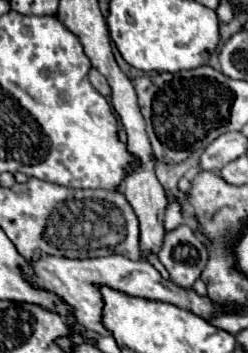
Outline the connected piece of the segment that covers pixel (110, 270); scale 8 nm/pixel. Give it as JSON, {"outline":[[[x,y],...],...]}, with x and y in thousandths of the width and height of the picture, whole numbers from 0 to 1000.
{"outline":[[[472,720],[423,725],[423,731],[351,731],[351,737],[278,737],[254,725],[165,725],[157,737],[141,737],[125,748],[133,748],[133,776],[109,782],[109,793],[149,816],[181,816],[190,827],[214,827],[238,850],[262,850],[262,861],[278,861],[294,873],[294,907],[310,907],[327,924],[343,924],[351,935],[375,935],[407,952],[431,952],[431,941],[423,941],[415,918],[399,912],[415,850],[407,850],[407,833],[383,805],[423,805],[423,810],[448,810],[448,816],[528,833],[528,839],[690,856],[690,861],[770,878],[819,901],[843,901],[883,884],[883,873],[859,867],[843,844],[810,844],[778,822],[738,822],[714,805],[657,793],[649,776],[585,731],[536,742],[536,737],[520,737],[504,725],[472,725]]]}

